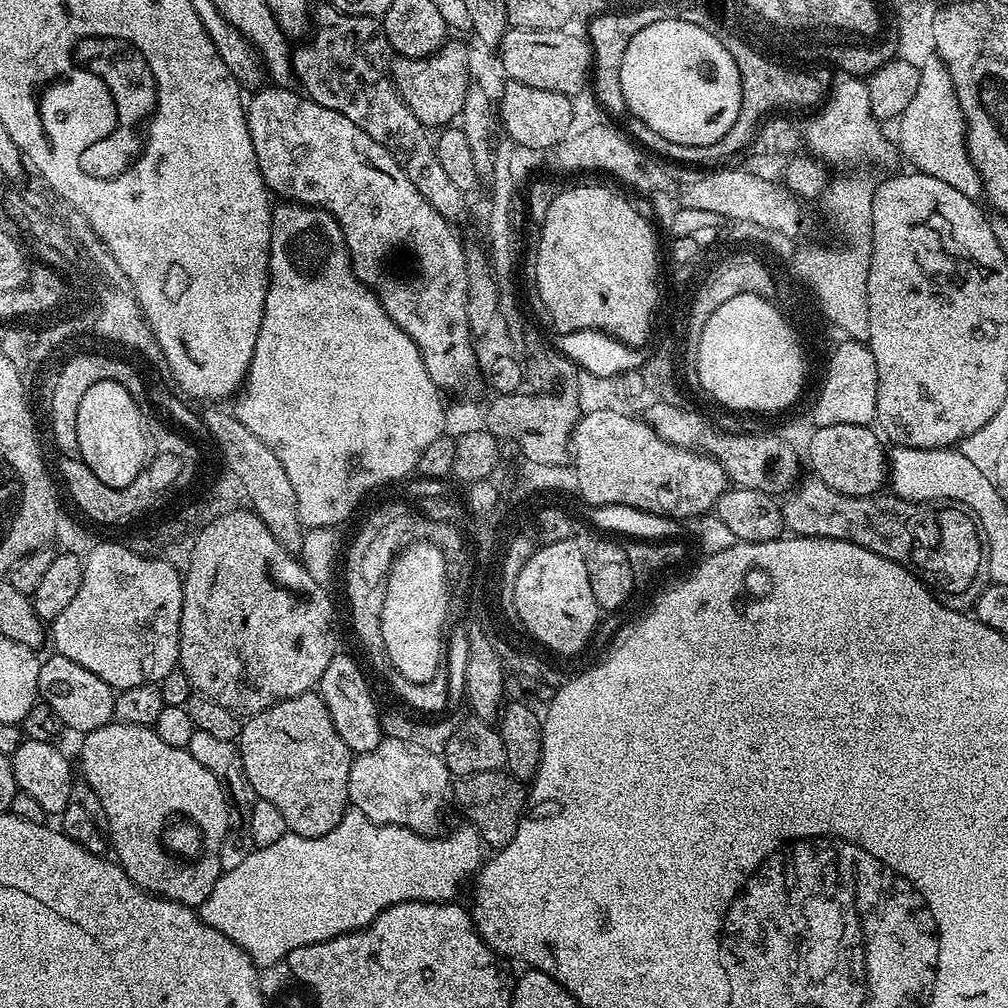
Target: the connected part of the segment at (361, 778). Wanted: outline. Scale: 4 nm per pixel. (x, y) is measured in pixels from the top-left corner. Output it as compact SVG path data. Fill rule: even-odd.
M383 739L374 750L353 759L348 799L375 824L397 824L415 832L432 834L440 824L440 811L450 800L450 773L441 753L422 750L410 742Z

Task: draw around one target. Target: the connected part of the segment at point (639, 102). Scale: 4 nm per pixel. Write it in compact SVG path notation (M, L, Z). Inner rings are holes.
M691 19L654 22L652 26L646 26L644 30L639 30L638 33L634 34L630 38L629 45L626 47L625 58L622 61L621 82L625 109L629 113L632 111L631 115L635 119L646 122L646 126L650 130L662 134L662 138L666 138L671 144L681 144L685 150L694 146L710 146L714 142L718 142L718 138L722 138L728 133L730 126L734 126L734 118L738 118L739 104L742 102L742 82L735 58L718 37L707 32L703 23L693 22Z

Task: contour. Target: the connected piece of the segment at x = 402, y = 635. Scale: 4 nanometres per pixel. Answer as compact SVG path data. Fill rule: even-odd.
M417 540L414 544L409 544L401 548L395 560L392 561L388 569L388 581L386 582L385 605L382 606L381 614L381 628L382 628L382 642L386 642L386 660L387 663L392 663L391 667L398 673L402 674L404 679L416 684L428 682L434 678L436 673L441 671L440 655L444 652L444 635L446 629L441 625L440 620L444 620L444 604L443 604L443 590L444 590L444 571L442 567L446 565L441 554L441 547L435 543L429 543L427 540Z

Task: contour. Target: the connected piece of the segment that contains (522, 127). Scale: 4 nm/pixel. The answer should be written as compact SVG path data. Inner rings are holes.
M505 79L503 83L504 89L500 92L500 102L498 98L498 124L501 129L504 127L503 133L508 138L540 152L551 150L558 142L567 139L574 128L572 125L574 123L572 97L558 94L554 90L538 90L538 86L526 86L526 82L517 80Z

